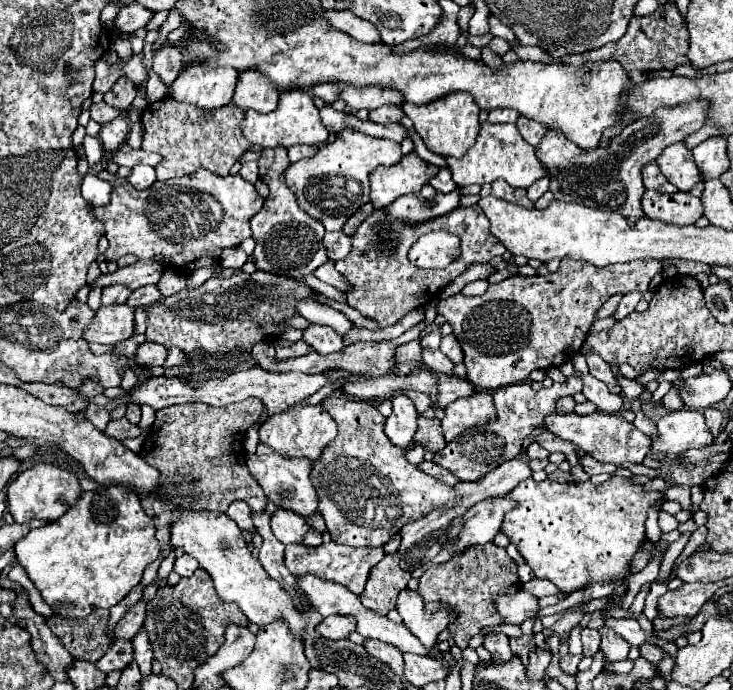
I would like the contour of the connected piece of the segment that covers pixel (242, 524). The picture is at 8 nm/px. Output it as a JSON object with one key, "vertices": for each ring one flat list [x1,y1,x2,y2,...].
{"vertices":[[242,500,232,502,226,510,226,516,232,518,240,530,254,530,254,524,250,520,250,508,246,506,246,502,242,502]]}

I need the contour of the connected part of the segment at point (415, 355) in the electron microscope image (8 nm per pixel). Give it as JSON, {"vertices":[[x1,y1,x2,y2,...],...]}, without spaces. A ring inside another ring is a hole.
{"vertices":[[408,342,408,344,402,344,396,348,396,354,394,354,394,360,396,364,404,364,404,362,416,362,418,366,422,366,422,348,420,348,420,342]]}

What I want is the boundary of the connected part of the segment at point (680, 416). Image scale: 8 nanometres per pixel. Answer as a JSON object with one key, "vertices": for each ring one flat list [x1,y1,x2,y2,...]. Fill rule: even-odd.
{"vertices":[[682,408,664,414,656,422,658,436,650,436,650,454,654,456,678,456,690,448,702,448,712,444,712,432,708,430,700,410]]}

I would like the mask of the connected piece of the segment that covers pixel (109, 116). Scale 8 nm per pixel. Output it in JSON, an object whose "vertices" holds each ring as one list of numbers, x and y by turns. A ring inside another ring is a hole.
{"vertices":[[100,102,100,104,92,104,90,116,92,116,92,120,96,120,98,124,104,124,104,122,112,122,116,116,120,116,120,110,116,110,116,108,106,106,104,102]]}

